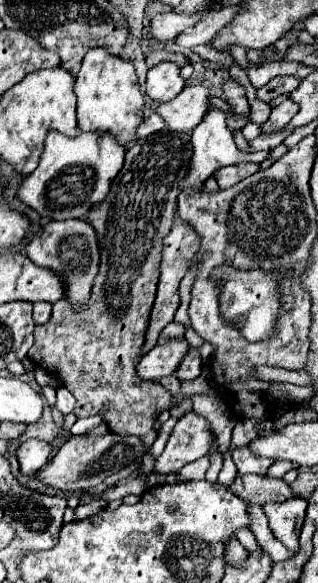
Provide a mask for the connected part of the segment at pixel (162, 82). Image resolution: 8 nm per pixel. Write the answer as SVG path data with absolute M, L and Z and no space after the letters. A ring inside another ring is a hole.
M159 63L147 73L145 93L157 103L171 101L181 93L183 87L185 87L185 81L179 75L179 67L175 63Z

